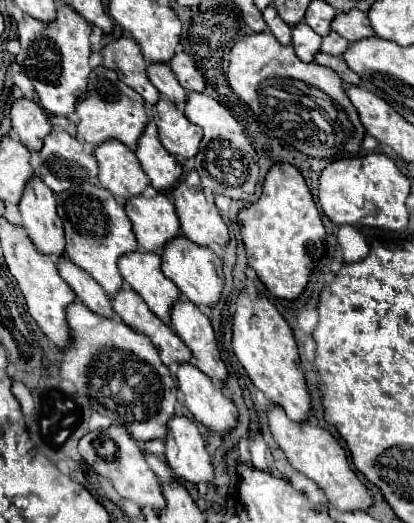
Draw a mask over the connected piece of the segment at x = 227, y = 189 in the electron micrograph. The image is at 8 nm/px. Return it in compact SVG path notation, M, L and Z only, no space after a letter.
M192 91L186 97L184 115L190 123L196 123L204 129L204 137L200 141L200 149L194 157L194 169L202 179L202 187L210 189L212 193L222 193L232 199L248 197L256 191L258 185L258 155L252 143L246 139L240 123L230 115L226 107L222 107L216 99L208 97L206 93Z

